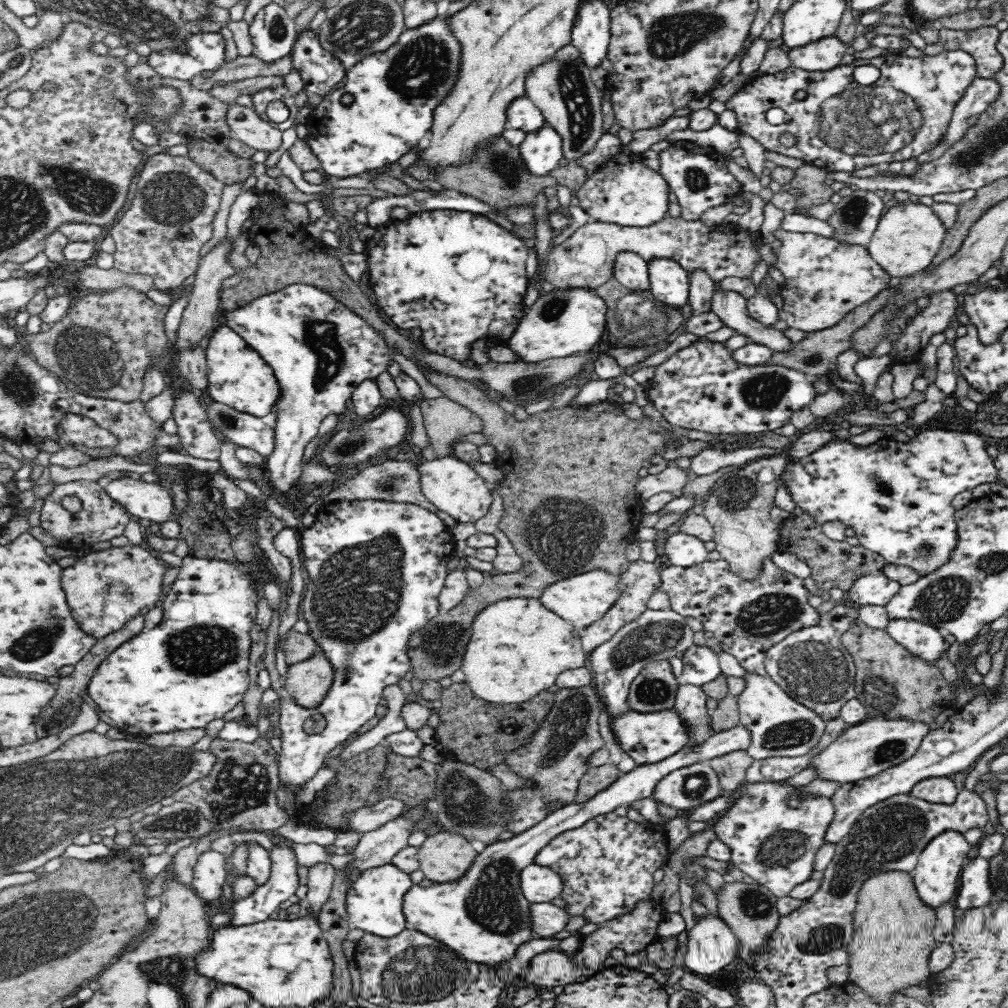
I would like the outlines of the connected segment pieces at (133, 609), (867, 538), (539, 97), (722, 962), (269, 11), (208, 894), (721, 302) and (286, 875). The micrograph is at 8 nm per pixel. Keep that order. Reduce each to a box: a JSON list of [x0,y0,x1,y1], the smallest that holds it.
[[61,544,167,638],[779,411,997,576],[525,43,602,161],[684,914,738,974],[249,2,297,62],[192,847,227,904],[711,289,791,351],[232,839,300,926]]

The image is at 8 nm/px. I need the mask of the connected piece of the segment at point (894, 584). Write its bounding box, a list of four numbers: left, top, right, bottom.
[847,572,900,605]

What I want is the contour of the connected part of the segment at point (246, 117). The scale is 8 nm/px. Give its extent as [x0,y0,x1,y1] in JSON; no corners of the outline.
[225,102,282,152]

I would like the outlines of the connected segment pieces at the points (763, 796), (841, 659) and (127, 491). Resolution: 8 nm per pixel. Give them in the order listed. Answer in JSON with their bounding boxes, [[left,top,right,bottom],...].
[[710,779,836,898],[766,604,858,723],[103,477,175,523]]

